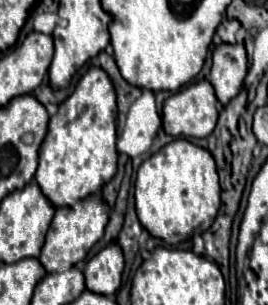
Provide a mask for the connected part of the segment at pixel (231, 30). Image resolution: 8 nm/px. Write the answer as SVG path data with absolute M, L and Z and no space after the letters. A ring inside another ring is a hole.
M225 20L225 22L221 22L221 26L219 26L217 34L221 36L221 40L223 40L223 42L233 44L239 28L241 28L241 26L239 26L239 22L237 22L237 20Z

